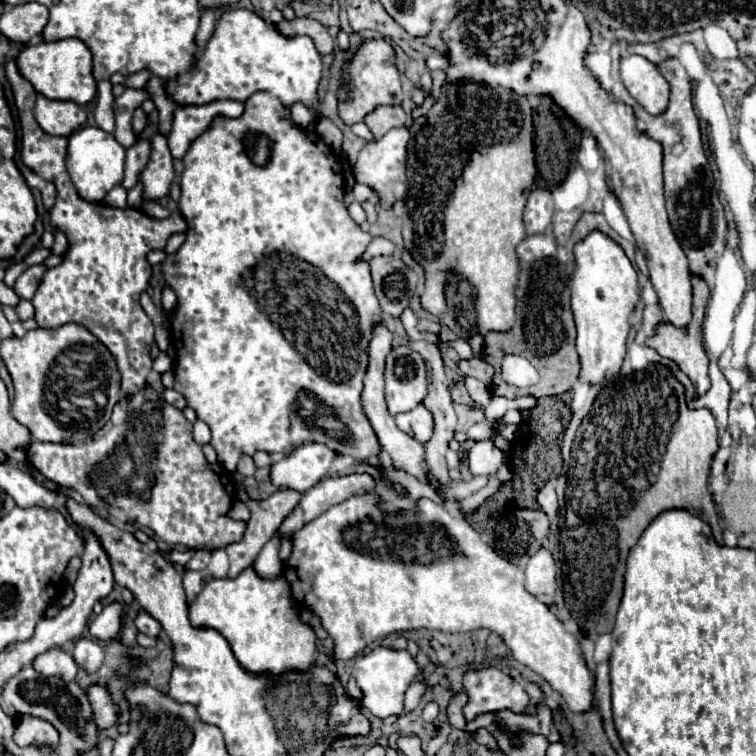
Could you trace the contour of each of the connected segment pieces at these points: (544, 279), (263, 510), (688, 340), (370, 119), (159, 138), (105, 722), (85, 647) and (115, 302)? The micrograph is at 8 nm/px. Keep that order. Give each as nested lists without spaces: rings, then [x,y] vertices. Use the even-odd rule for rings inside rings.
[[[544,258],[544,260],[532,262],[532,264],[522,264],[518,280],[520,280],[520,286],[516,286],[518,308],[516,308],[516,328],[514,328],[514,332],[512,330],[510,332],[486,332],[486,336],[484,336],[486,344],[484,344],[482,358],[484,358],[484,362],[488,362],[494,368],[490,390],[492,390],[494,396],[504,396],[504,398],[558,396],[558,394],[570,390],[578,382],[578,372],[580,372],[578,352],[576,352],[576,328],[574,328],[574,316],[572,316],[572,308],[570,308],[570,278],[566,274],[564,264],[560,264],[556,258]],[[506,354],[518,354],[518,356],[524,356],[524,358],[532,360],[532,366],[540,372],[540,384],[538,386],[530,386],[526,390],[498,386],[500,360]]]
[[[240,486],[238,498],[250,508],[252,516],[250,516],[250,520],[246,522],[246,532],[244,532],[242,540],[240,540],[240,542],[232,542],[232,544],[226,546],[226,552],[228,552],[228,556],[230,556],[230,572],[228,572],[230,578],[238,576],[244,568],[248,568],[248,566],[254,564],[254,560],[256,560],[256,556],[260,554],[262,546],[278,532],[278,526],[280,526],[280,524],[292,514],[292,510],[300,504],[302,494],[300,494],[300,492],[294,492],[294,490],[290,490],[290,488],[280,488],[280,490],[276,490],[276,492],[274,492],[270,498],[266,498],[266,500],[252,500],[252,498],[246,496],[244,488]]]
[[[692,276],[692,288],[694,288],[694,316],[690,320],[690,324],[686,328],[674,328],[674,324],[670,322],[660,322],[656,326],[654,336],[650,336],[646,340],[646,344],[654,350],[658,350],[662,356],[672,358],[674,362],[678,362],[678,366],[692,378],[692,382],[696,384],[696,394],[704,394],[710,388],[710,376],[708,376],[708,356],[702,344],[702,318],[704,318],[704,308],[706,308],[706,300],[708,300],[708,286],[700,276]]]
[[[378,106],[372,114],[366,116],[366,126],[374,134],[374,138],[382,138],[390,128],[406,126],[408,118],[402,106]]]
[[[158,132],[152,138],[152,150],[150,150],[150,162],[140,174],[140,180],[144,184],[144,198],[156,200],[168,194],[168,188],[174,180],[174,168],[172,168],[172,154],[168,150],[168,138]]]
[[[100,682],[90,684],[86,688],[86,696],[88,696],[90,706],[92,706],[90,722],[94,722],[98,730],[106,730],[118,722],[120,708],[114,704],[112,694],[110,694],[106,684],[100,684]]]
[[[78,638],[74,646],[74,660],[86,672],[96,672],[104,660],[104,650],[92,638]]]
[[[8,60],[6,64],[6,78],[12,86],[22,126],[20,158],[40,178],[56,184],[58,196],[50,210],[50,224],[68,238],[68,250],[64,252],[62,262],[46,270],[32,298],[36,310],[34,318],[40,328],[58,328],[68,322],[88,328],[112,352],[122,374],[122,392],[130,400],[136,392],[146,388],[146,376],[152,370],[150,344],[154,342],[154,324],[138,302],[152,272],[146,254],[164,248],[170,236],[186,234],[188,224],[180,214],[156,220],[136,208],[112,208],[98,202],[86,202],[78,194],[64,166],[68,138],[42,132],[34,120],[38,94],[32,84],[20,76],[14,60]]]

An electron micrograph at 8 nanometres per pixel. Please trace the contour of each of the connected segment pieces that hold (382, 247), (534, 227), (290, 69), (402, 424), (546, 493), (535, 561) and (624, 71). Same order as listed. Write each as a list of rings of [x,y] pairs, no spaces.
[[[374,238],[370,244],[368,244],[368,248],[366,248],[366,252],[360,256],[362,260],[372,260],[374,256],[390,256],[394,252],[394,244],[390,242],[390,240],[386,240],[386,238]]]
[[[532,190],[528,196],[528,204],[524,210],[524,226],[526,232],[532,234],[546,234],[546,228],[552,224],[554,202],[548,190]]]
[[[236,8],[220,16],[212,38],[194,68],[180,74],[176,80],[170,80],[166,88],[176,104],[206,104],[224,98],[244,102],[250,94],[264,90],[272,92],[284,106],[292,106],[294,102],[314,106],[318,102],[316,90],[320,76],[320,54],[308,36],[286,38],[254,12]]]
[[[418,404],[416,408],[398,414],[396,424],[408,436],[416,438],[418,442],[426,442],[432,436],[432,424],[434,422],[432,422],[432,414],[422,404]]]
[[[550,482],[538,492],[538,504],[548,516],[558,514],[558,498],[556,498],[556,490],[554,490],[554,486]]]
[[[540,548],[526,566],[526,590],[542,600],[544,604],[552,604],[554,602],[554,594],[556,594],[556,572],[558,566],[552,558],[552,554],[544,548]]]
[[[624,56],[620,60],[620,76],[632,98],[652,116],[658,116],[668,106],[668,82],[658,68],[642,56]]]

